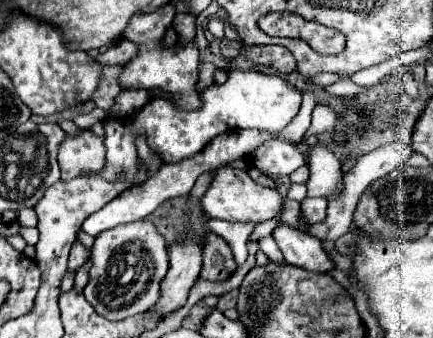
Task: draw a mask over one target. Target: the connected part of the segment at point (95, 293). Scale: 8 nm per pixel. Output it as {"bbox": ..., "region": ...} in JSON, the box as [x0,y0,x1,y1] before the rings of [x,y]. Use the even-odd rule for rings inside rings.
{"bbox":[85,221,169,319],"region":[[[135,221],[107,231],[101,231],[91,249],[91,277],[85,287],[85,297],[93,303],[95,311],[105,319],[125,319],[135,313],[147,311],[159,299],[159,283],[169,269],[169,255],[163,235],[155,223]]]}

